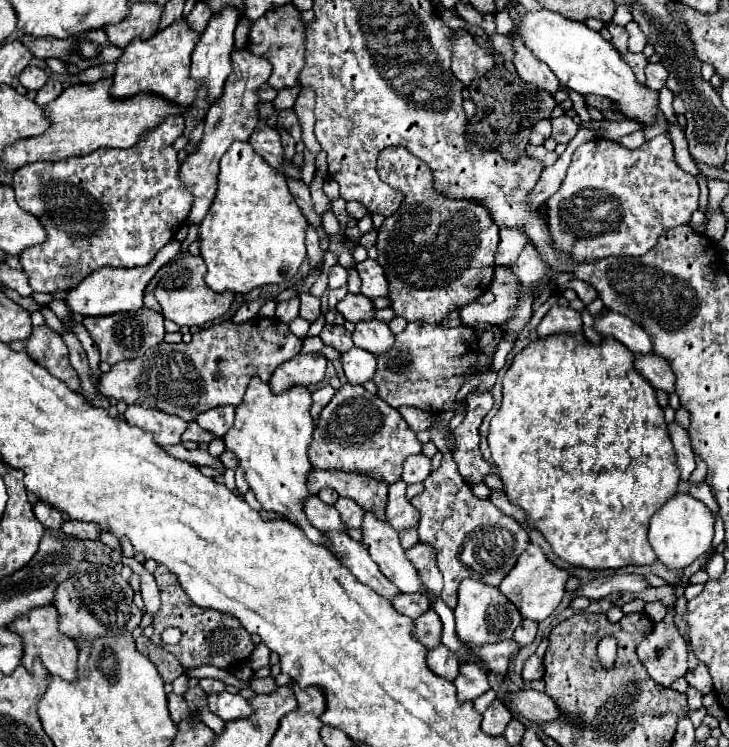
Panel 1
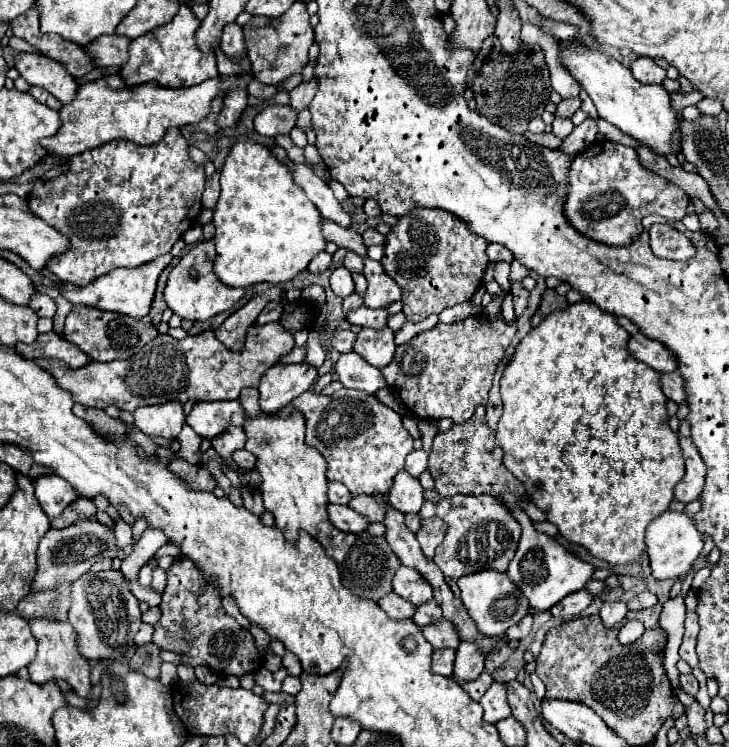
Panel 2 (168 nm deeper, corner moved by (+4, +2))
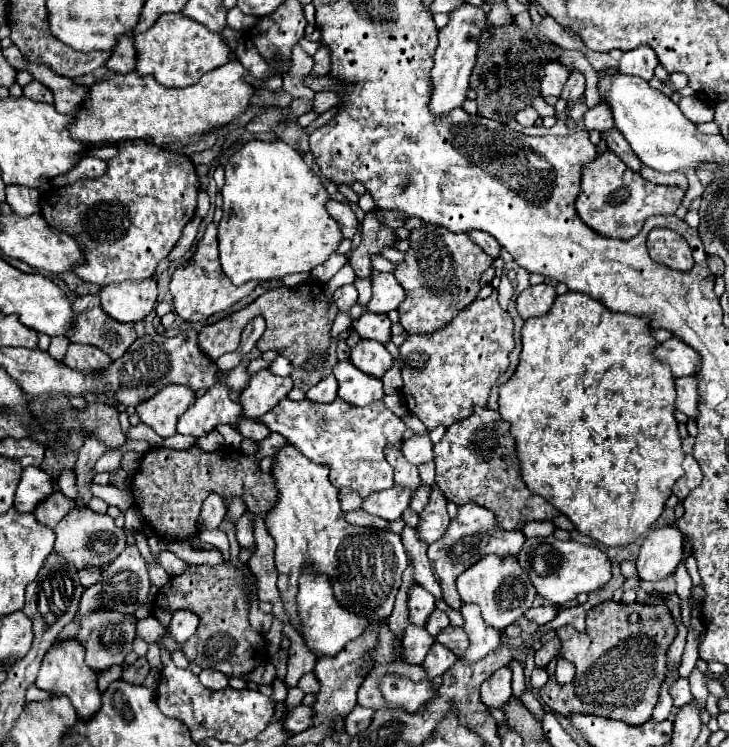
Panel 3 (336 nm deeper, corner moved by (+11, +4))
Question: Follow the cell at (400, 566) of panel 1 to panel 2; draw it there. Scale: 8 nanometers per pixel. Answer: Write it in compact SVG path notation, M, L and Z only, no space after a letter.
M401 565L399 573L395 573L393 591L413 605L427 603L433 597L431 585L427 585L427 581L423 581L423 577L415 573L415 569L407 569L405 565Z

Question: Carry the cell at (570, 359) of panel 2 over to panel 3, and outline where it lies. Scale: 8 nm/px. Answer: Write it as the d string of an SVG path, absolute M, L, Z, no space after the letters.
M568 291L564 295L558 295L552 309L544 317L528 319L522 327L522 353L520 363L514 371L514 375L498 387L498 405L500 405L500 417L510 423L510 433L516 441L516 455L520 461L520 475L526 483L526 487L544 497L548 503L556 507L562 515L566 515L576 531L582 535L606 545L606 547L624 547L634 543L640 535L644 535L650 525L662 515L664 503L672 493L672 485L684 475L682 471L682 447L680 447L680 435L674 419L674 377L670 373L670 367L658 361L652 355L652 349L656 347L656 341L650 337L650 325L646 317L634 317L626 313L612 313L602 307L600 301L594 301L592 297L584 293Z

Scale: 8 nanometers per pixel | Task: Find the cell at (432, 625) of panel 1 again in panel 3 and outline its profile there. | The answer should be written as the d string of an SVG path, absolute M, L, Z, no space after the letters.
M448 625L444 631L440 631L436 637L434 637L438 643L446 645L450 651L454 651L454 655L462 655L464 649L468 647L468 637L464 633L462 627L452 627Z

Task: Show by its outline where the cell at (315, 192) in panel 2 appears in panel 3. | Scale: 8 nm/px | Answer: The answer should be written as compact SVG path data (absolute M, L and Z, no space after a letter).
M328 199L326 207L328 207L328 211L330 211L328 215L332 215L332 219L336 219L342 235L348 237L348 239L352 239L354 233L358 231L358 219L356 219L356 215L352 213L352 209L350 209L348 205L338 203L338 201L332 201L332 199Z

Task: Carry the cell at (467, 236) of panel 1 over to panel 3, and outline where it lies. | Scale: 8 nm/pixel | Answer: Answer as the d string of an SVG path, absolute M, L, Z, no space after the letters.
M424 223L410 231L410 249L404 261L396 263L394 277L404 287L406 299L400 303L400 325L408 333L432 333L444 327L458 311L466 309L480 291L480 277L494 261L468 237L468 233L452 233L436 223Z

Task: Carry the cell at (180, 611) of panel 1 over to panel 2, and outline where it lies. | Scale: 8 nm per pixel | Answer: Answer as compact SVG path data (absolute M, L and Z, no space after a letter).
M187 557L175 559L173 567L167 571L167 587L163 591L159 609L161 619L155 625L153 643L159 649L181 655L183 665L207 665L219 675L237 677L255 673L263 665L263 657L255 645L253 635L225 613L225 609L221 607L219 589L207 583L203 571L199 571L199 567Z

